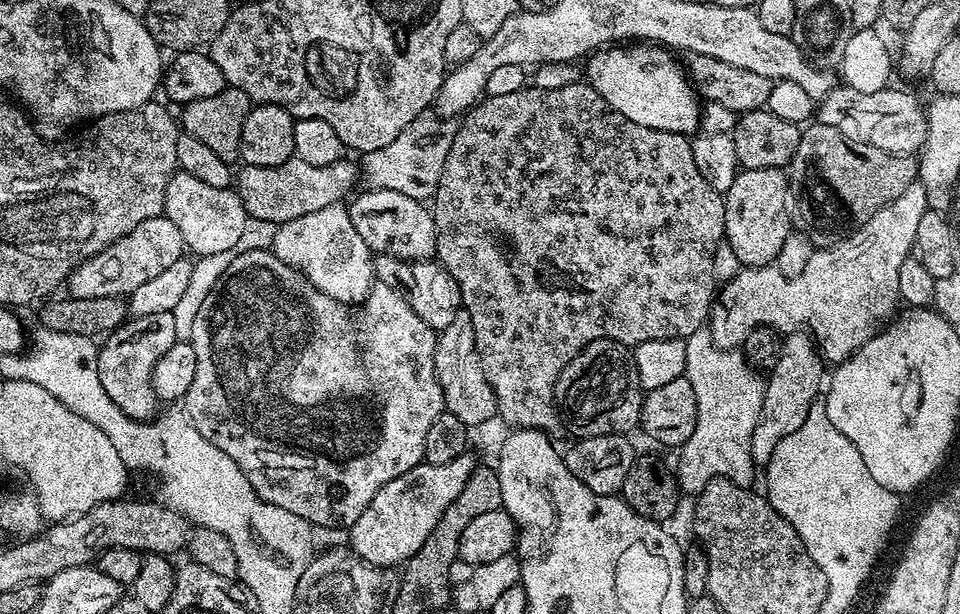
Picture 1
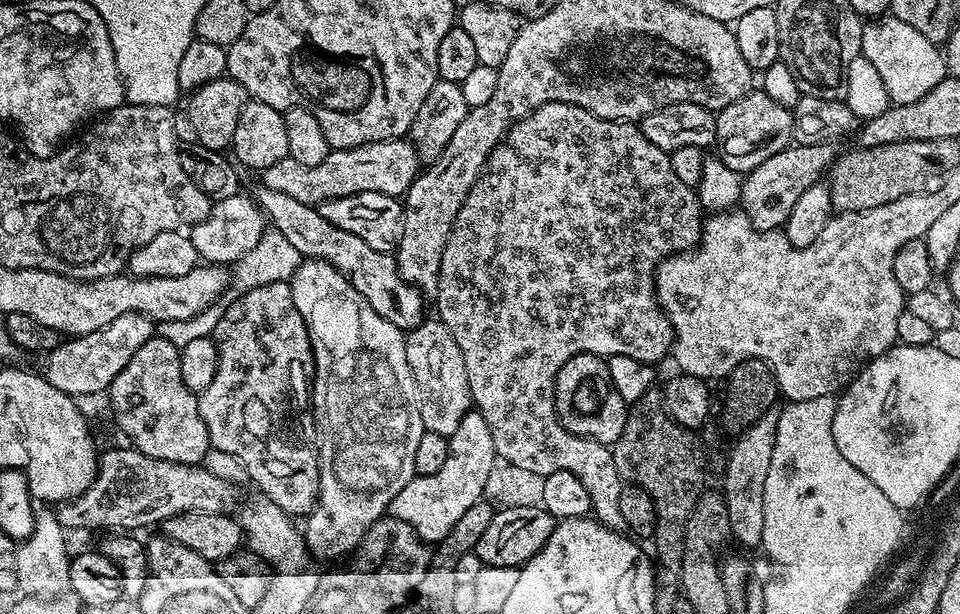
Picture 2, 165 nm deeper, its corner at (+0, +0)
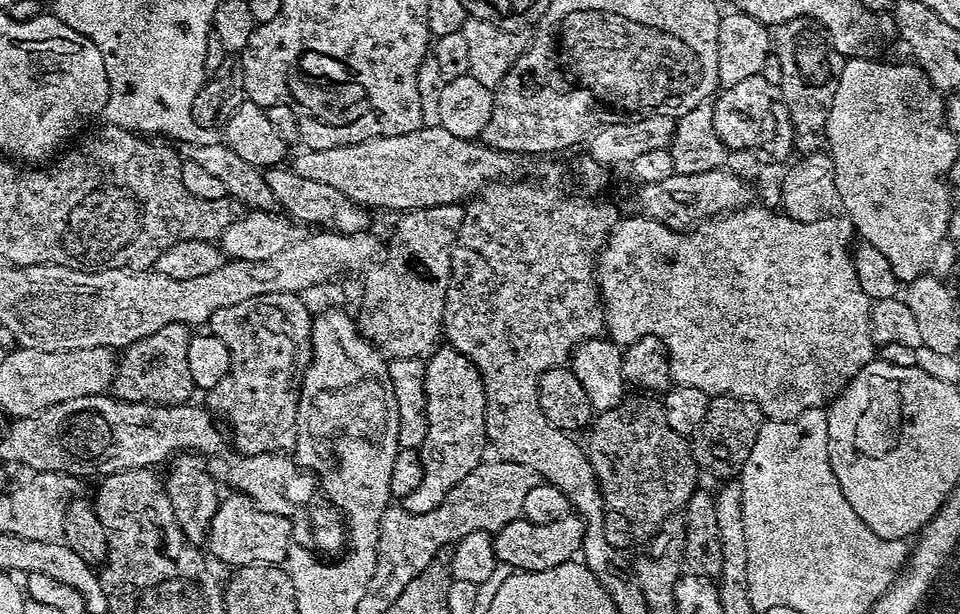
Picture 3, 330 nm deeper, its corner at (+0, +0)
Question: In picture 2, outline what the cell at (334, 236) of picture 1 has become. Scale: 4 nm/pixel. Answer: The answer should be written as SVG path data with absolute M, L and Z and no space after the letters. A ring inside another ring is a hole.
M305 259L290 281L290 290L291 296L294 298L295 309L302 316L303 324L307 328L307 336L311 342L314 375L310 380L310 412L314 417L315 431L316 428L320 431L320 440L318 436L318 479L320 488L316 491L316 504L312 507L307 519L303 521L305 524L302 524L304 544L315 559L317 556L320 560L336 560L339 556L346 555L347 552L355 553L357 551L360 541L368 535L369 526L391 509L394 494L398 494L398 490L402 490L402 486L406 486L406 482L410 482L413 478L414 453L418 451L418 441L422 439L424 433L424 429L421 427L420 388L416 384L413 372L410 370L410 362L406 361L405 331L398 326L394 326L389 319L382 318L380 314L375 313L370 304L366 302L366 298L363 298L353 284L332 264L326 263L324 260Z

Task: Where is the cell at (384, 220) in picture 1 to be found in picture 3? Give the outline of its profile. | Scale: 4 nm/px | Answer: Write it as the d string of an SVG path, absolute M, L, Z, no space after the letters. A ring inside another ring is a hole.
M288 166L269 168L265 171L265 176L267 185L274 191L277 205L282 208L284 206L285 213L299 223L316 224L312 226L344 235L364 232L371 227L369 211L363 205L346 198L341 191L335 190L334 186L305 178Z

